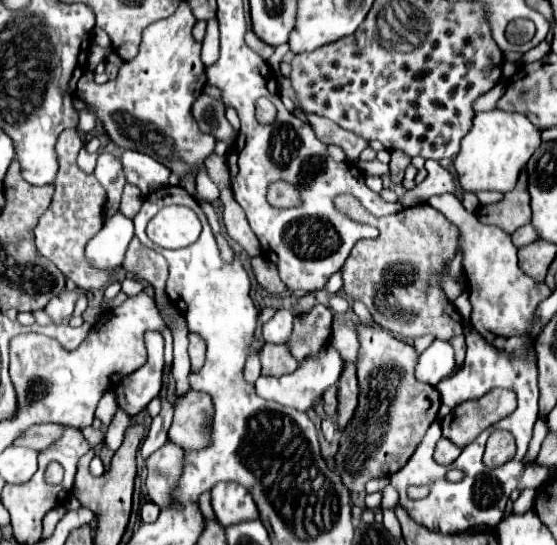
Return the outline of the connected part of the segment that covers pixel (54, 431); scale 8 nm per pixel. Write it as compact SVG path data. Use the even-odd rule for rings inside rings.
M54 423L30 427L30 431L26 431L22 439L18 439L18 445L26 445L36 451L44 451L46 447L50 447L52 443L56 443L62 437L64 429L66 429L64 425L54 425Z

